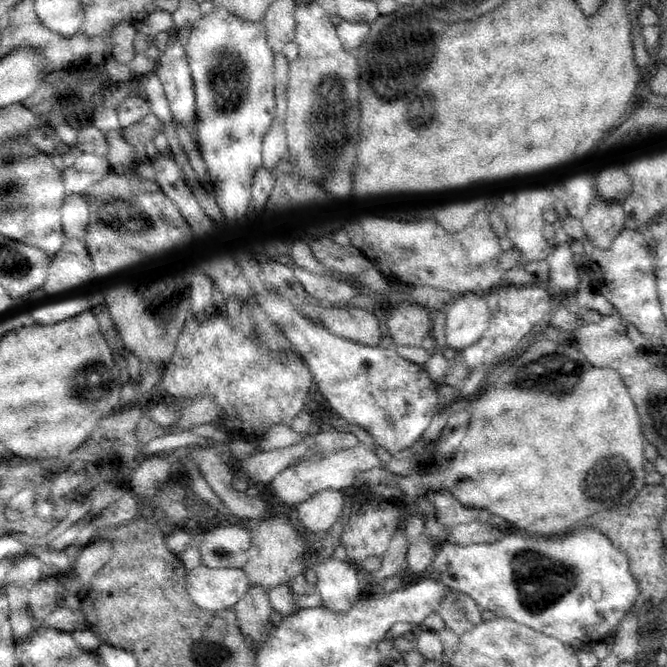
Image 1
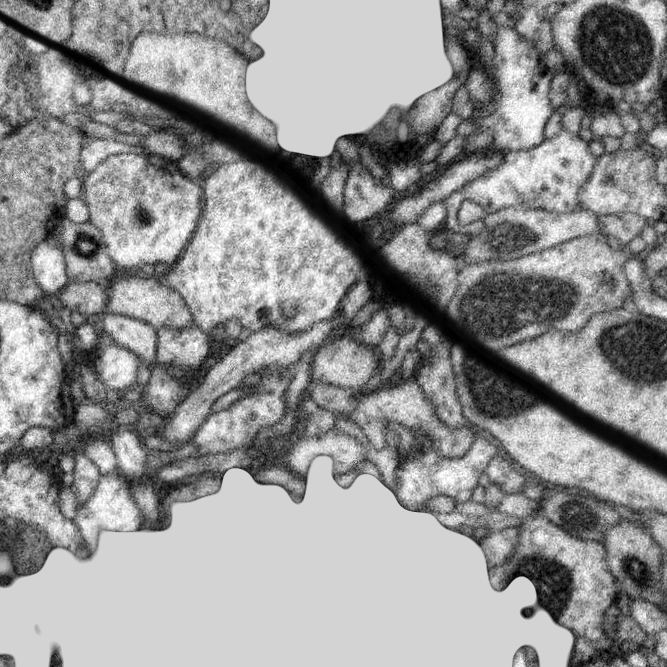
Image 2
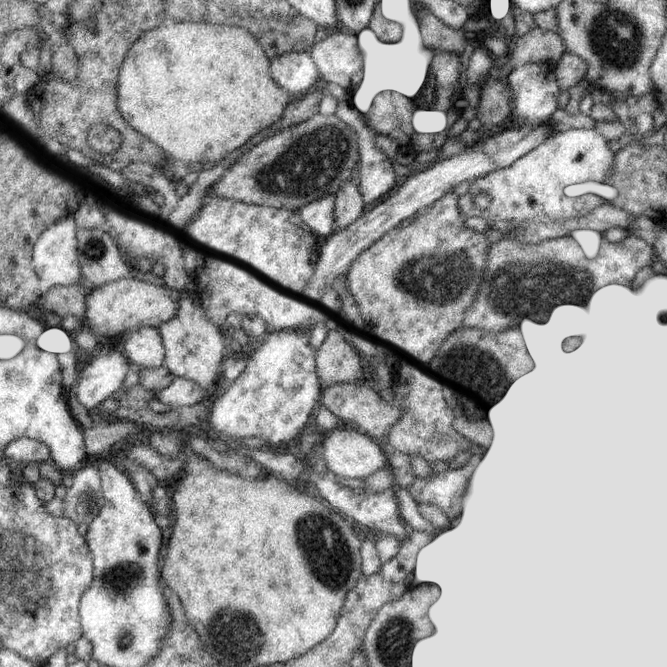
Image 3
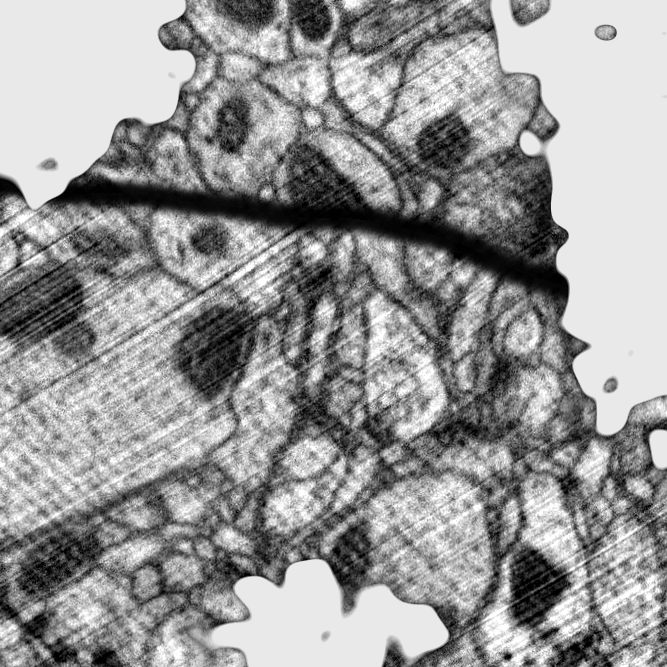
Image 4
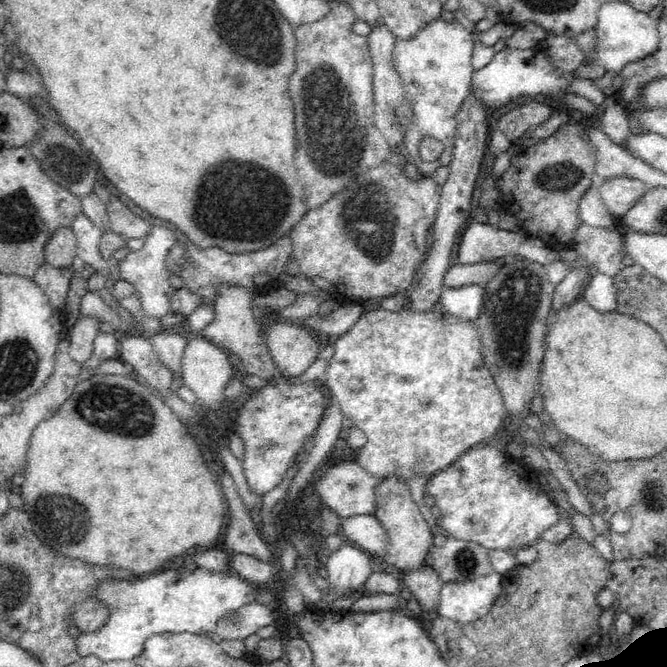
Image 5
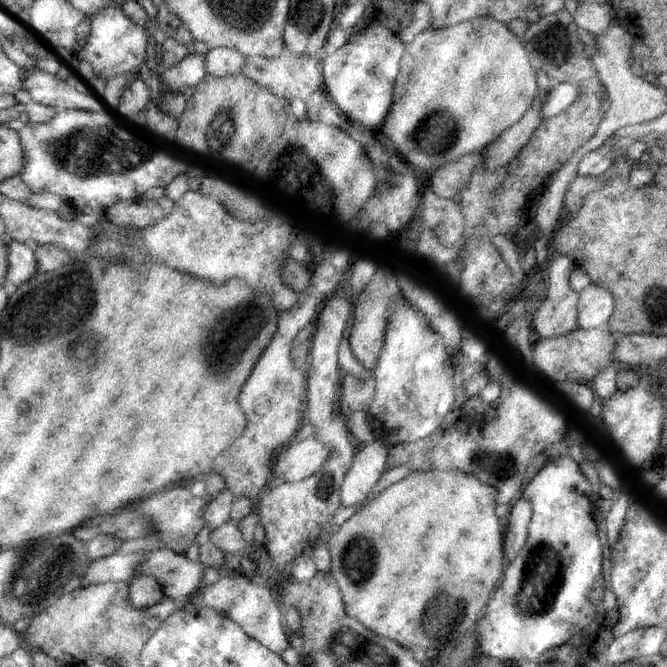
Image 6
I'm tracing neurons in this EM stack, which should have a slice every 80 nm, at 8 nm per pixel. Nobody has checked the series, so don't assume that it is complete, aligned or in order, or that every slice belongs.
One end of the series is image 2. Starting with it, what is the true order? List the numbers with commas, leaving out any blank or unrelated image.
2, 5, 3, 1, 4, 6

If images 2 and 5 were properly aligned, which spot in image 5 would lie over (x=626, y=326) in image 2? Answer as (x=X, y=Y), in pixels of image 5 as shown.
(x=275, y=34)

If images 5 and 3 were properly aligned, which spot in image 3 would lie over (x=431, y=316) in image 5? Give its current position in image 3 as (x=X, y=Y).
(x=319, y=243)

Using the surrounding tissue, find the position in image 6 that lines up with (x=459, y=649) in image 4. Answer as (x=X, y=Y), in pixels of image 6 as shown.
(x=471, y=639)

